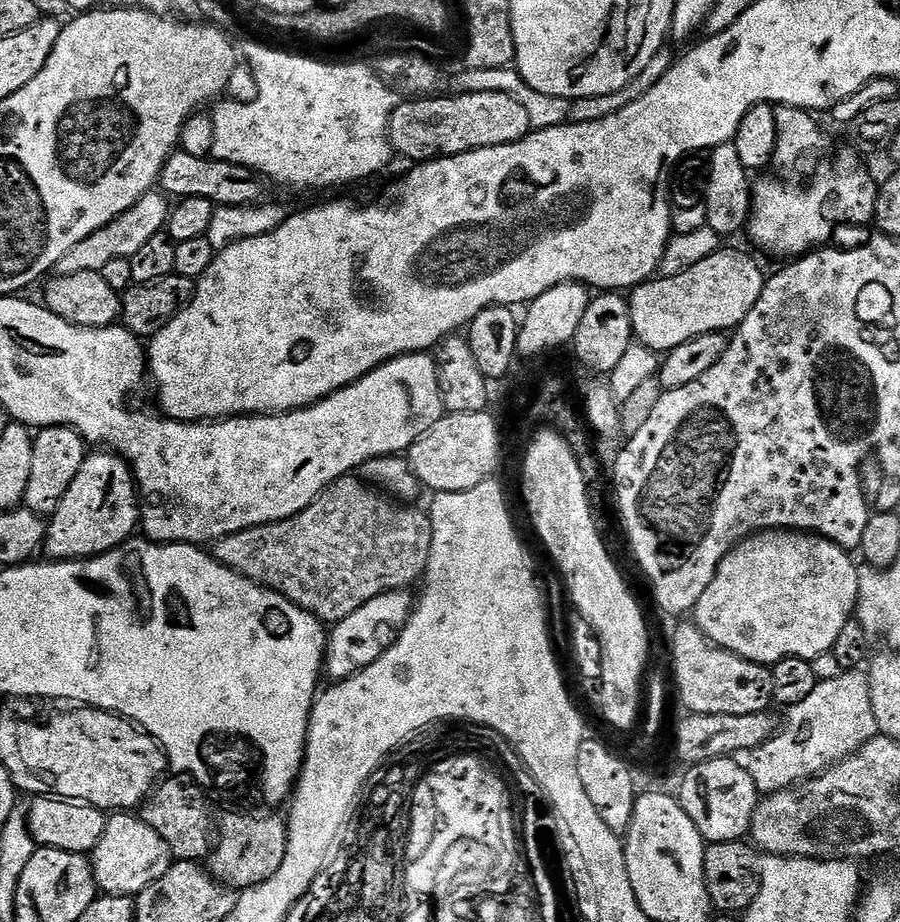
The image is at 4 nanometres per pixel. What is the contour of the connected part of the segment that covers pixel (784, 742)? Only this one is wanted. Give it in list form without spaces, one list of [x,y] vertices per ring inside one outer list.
[[[841,671],[838,678],[821,680],[815,686],[817,688],[809,687],[805,691],[802,702],[787,709],[785,716],[788,717],[782,720],[776,734],[747,757],[746,771],[752,783],[755,784],[757,793],[781,792],[784,788],[791,788],[805,780],[811,780],[814,776],[819,776],[839,760],[844,760],[852,752],[857,752],[869,735],[872,707],[868,705],[865,677],[859,671]]]

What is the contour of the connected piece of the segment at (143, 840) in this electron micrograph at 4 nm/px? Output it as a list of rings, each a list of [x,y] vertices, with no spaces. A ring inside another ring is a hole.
[[[116,814],[109,819],[104,836],[90,853],[90,876],[101,893],[110,896],[135,898],[146,886],[150,886],[170,866],[170,853],[162,837],[156,835],[147,824],[132,825],[126,814]]]

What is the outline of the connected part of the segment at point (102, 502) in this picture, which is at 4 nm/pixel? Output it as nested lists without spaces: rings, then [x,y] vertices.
[[[115,454],[104,456],[89,455],[80,473],[70,482],[70,490],[58,502],[46,524],[46,535],[42,545],[43,551],[49,552],[51,559],[56,562],[83,562],[92,556],[99,556],[101,552],[109,552],[112,548],[119,548],[132,531],[138,528],[138,512],[136,516],[137,489],[130,479],[130,468],[121,457]]]

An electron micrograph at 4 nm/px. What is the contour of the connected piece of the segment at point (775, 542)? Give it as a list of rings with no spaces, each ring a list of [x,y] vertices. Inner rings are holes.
[[[783,530],[758,532],[755,536],[748,537],[748,539],[737,544],[735,548],[732,548],[730,554],[726,554],[726,558],[722,558],[722,562],[710,582],[710,586],[706,586],[706,594],[702,594],[702,598],[698,598],[698,602],[696,603],[694,617],[696,616],[697,625],[695,624],[695,627],[698,629],[699,635],[703,637],[709,645],[717,644],[717,646],[712,646],[723,650],[725,653],[731,654],[733,657],[739,658],[741,661],[753,660],[756,664],[768,664],[767,666],[776,666],[781,662],[792,662],[788,660],[805,660],[805,662],[811,662],[823,652],[832,652],[838,642],[838,634],[842,634],[842,630],[850,623],[851,616],[848,615],[850,615],[851,612],[853,615],[854,605],[857,603],[858,596],[852,593],[851,586],[848,585],[834,569],[827,568],[827,566],[812,553],[811,546],[804,540],[807,539],[805,539],[803,535],[793,534]]]

